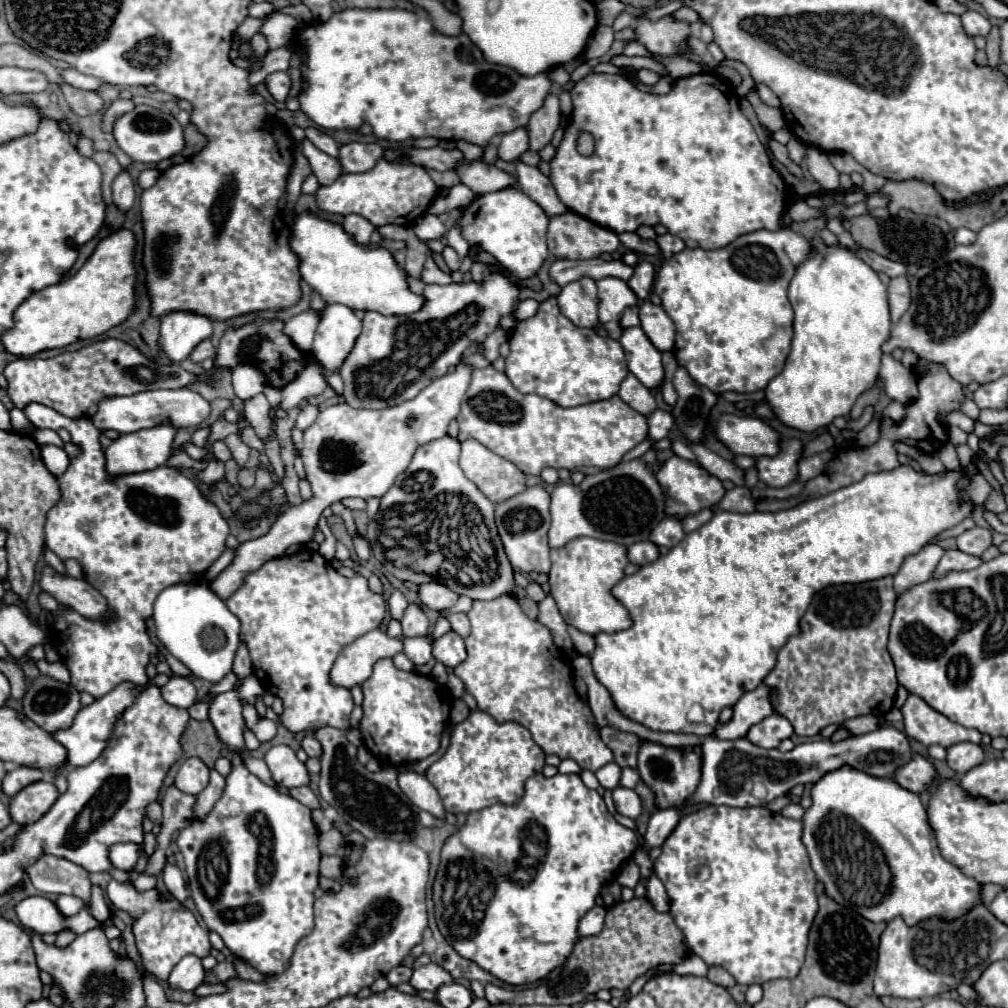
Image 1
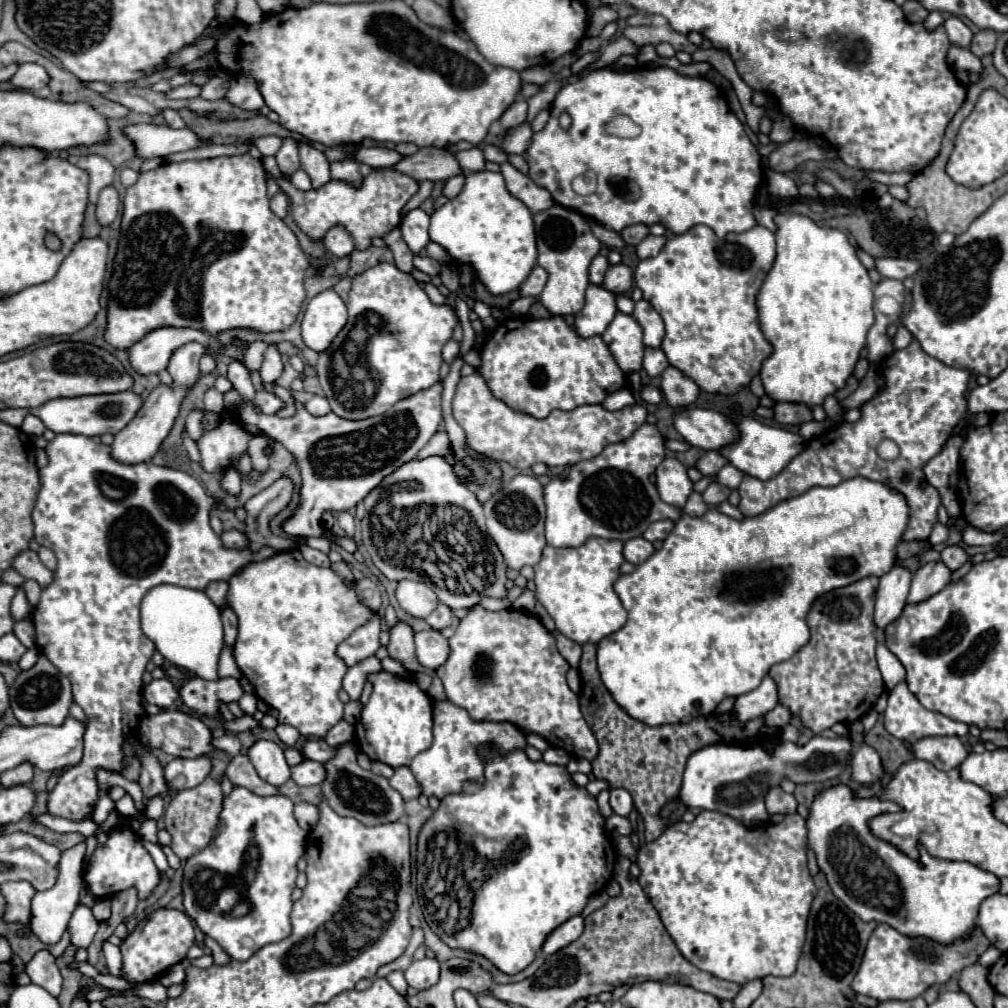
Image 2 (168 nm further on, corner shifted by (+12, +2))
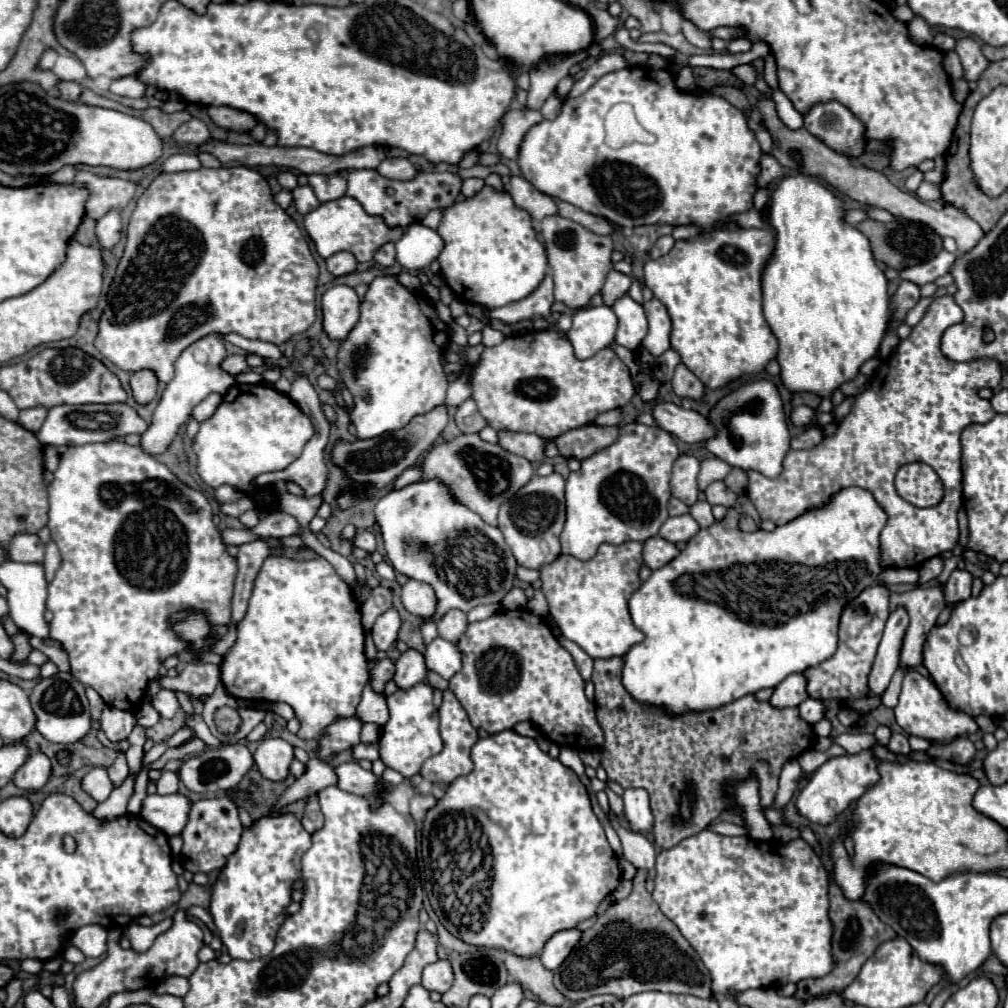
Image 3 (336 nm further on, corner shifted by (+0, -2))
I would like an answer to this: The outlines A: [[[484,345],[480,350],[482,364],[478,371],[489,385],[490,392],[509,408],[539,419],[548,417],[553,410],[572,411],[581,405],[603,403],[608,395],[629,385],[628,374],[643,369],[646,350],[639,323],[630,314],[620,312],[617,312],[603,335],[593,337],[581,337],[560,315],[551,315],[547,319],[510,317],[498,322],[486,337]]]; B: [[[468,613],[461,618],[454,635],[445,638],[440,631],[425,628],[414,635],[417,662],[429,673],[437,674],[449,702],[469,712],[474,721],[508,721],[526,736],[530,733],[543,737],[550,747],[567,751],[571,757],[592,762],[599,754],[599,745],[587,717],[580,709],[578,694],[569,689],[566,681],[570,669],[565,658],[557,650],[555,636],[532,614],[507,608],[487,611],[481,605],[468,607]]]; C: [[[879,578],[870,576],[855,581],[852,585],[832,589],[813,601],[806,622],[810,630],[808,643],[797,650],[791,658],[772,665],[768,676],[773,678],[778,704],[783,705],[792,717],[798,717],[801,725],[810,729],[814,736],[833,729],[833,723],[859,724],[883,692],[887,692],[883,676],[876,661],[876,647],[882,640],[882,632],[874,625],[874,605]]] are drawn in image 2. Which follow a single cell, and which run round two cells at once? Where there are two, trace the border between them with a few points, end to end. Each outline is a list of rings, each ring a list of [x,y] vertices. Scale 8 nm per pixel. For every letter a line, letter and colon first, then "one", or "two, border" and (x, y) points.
A: two, border (599, 336), (608, 347), (616, 364), (624, 372), (628, 373)
B: two, border (448, 638), (448, 656), (435, 672)
C: one

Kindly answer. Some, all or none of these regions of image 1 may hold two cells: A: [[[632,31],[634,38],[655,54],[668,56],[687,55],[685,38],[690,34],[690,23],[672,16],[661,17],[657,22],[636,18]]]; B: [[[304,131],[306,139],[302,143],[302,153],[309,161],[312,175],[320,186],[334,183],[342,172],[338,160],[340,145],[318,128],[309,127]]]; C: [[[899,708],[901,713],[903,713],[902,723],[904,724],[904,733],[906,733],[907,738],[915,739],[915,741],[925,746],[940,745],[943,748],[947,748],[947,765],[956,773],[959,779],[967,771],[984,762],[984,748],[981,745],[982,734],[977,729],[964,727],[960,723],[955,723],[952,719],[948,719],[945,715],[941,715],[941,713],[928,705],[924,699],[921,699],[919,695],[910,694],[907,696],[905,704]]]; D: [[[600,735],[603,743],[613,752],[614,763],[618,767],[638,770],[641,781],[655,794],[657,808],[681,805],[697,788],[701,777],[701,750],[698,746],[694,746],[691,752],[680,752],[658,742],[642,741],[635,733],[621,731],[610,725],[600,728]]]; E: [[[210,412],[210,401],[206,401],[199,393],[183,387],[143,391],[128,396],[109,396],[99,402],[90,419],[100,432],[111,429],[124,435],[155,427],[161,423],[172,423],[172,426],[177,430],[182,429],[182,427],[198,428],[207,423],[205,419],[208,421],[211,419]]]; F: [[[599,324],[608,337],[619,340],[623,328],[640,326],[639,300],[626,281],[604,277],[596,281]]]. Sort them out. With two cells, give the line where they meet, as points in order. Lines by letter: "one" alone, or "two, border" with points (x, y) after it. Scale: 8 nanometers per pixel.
A: one
B: two, border (306, 137), (318, 150), (322, 150), (326, 154), (337, 158)
C: two, border (980, 745), (965, 740), (955, 742), (947, 748)
D: two, border (643, 741), (637, 754), (638, 769)
E: one
F: two, border (637, 305), (629, 306), (622, 313), (619, 320), (622, 328)

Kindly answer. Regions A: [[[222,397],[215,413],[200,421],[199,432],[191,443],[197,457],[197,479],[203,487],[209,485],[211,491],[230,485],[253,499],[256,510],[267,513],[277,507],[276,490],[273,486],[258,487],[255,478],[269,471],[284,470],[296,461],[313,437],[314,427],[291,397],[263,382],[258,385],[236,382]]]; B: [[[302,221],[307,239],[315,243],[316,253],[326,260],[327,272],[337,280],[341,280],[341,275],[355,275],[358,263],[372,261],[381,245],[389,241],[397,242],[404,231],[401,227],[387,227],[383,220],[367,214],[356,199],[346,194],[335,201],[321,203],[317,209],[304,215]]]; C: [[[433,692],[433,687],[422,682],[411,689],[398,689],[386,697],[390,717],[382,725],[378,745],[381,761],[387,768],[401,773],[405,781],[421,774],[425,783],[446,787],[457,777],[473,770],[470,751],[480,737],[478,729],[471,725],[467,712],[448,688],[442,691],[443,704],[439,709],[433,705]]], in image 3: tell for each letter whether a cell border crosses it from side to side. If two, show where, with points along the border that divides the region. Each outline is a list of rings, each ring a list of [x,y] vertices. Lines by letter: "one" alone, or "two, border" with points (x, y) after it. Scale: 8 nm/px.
A: one
B: two, border (325, 259), (334, 252), (346, 250), (359, 262)
C: two, border (438, 709), (438, 728), (442, 748), (420, 766), (420, 773)

